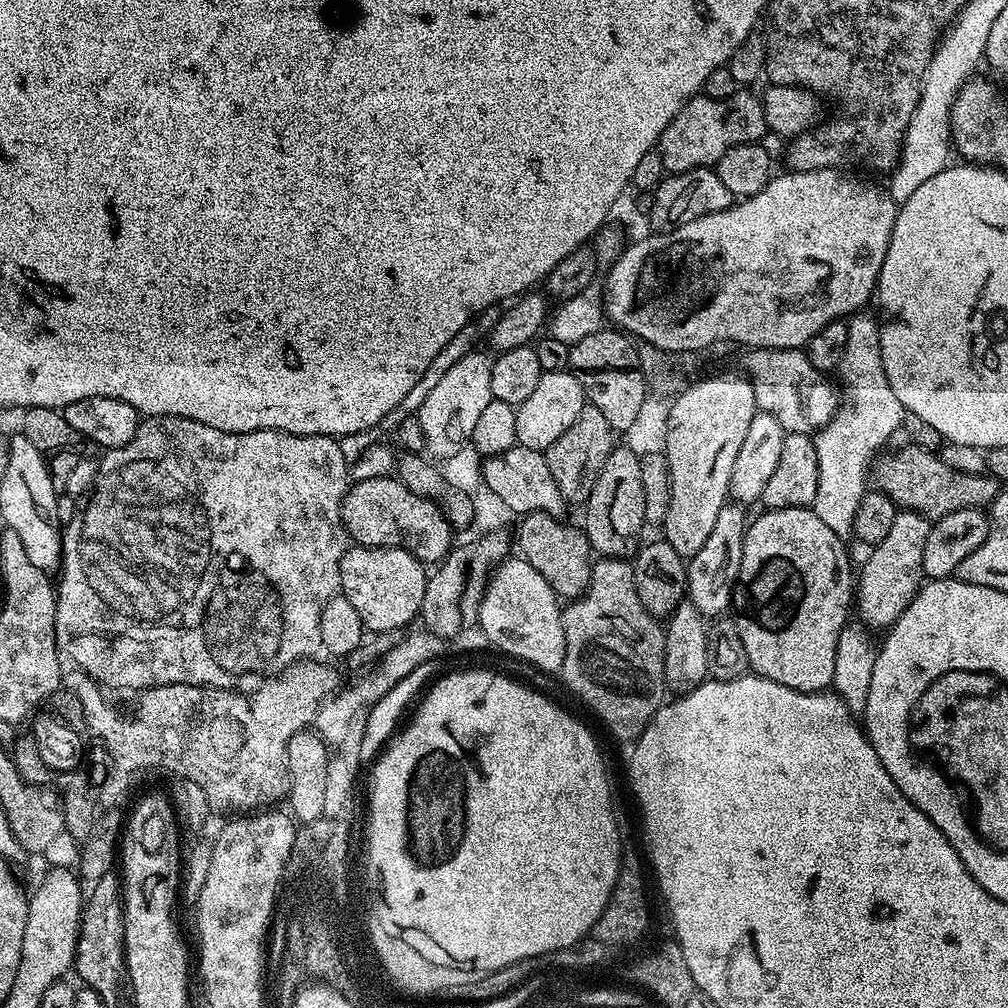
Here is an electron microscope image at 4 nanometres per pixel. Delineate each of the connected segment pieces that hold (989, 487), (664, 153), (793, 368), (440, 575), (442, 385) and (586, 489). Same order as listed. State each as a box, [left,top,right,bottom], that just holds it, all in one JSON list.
[[871,448,1002,518],[658,90,768,173],[743,348,838,436],[419,534,510,642],[418,350,493,458],[544,403,614,506]]

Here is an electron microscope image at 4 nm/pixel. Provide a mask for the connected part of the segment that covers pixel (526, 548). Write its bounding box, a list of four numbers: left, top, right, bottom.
[514,512,594,602]

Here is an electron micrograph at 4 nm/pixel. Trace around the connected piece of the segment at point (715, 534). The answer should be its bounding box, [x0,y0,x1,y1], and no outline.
[687,502,750,618]

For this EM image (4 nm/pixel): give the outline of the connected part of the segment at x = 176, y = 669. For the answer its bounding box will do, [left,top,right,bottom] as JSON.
[56,416,350,692]

